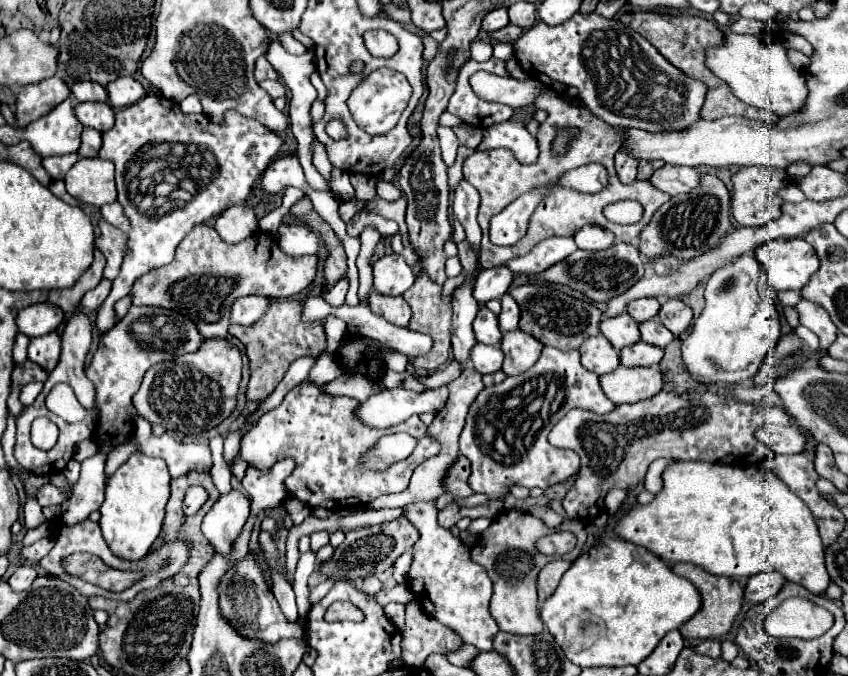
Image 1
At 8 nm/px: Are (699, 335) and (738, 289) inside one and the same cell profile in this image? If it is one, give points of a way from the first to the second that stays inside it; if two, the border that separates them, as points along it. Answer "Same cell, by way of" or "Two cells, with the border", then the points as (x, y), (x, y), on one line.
Same cell, by way of (720, 313)

